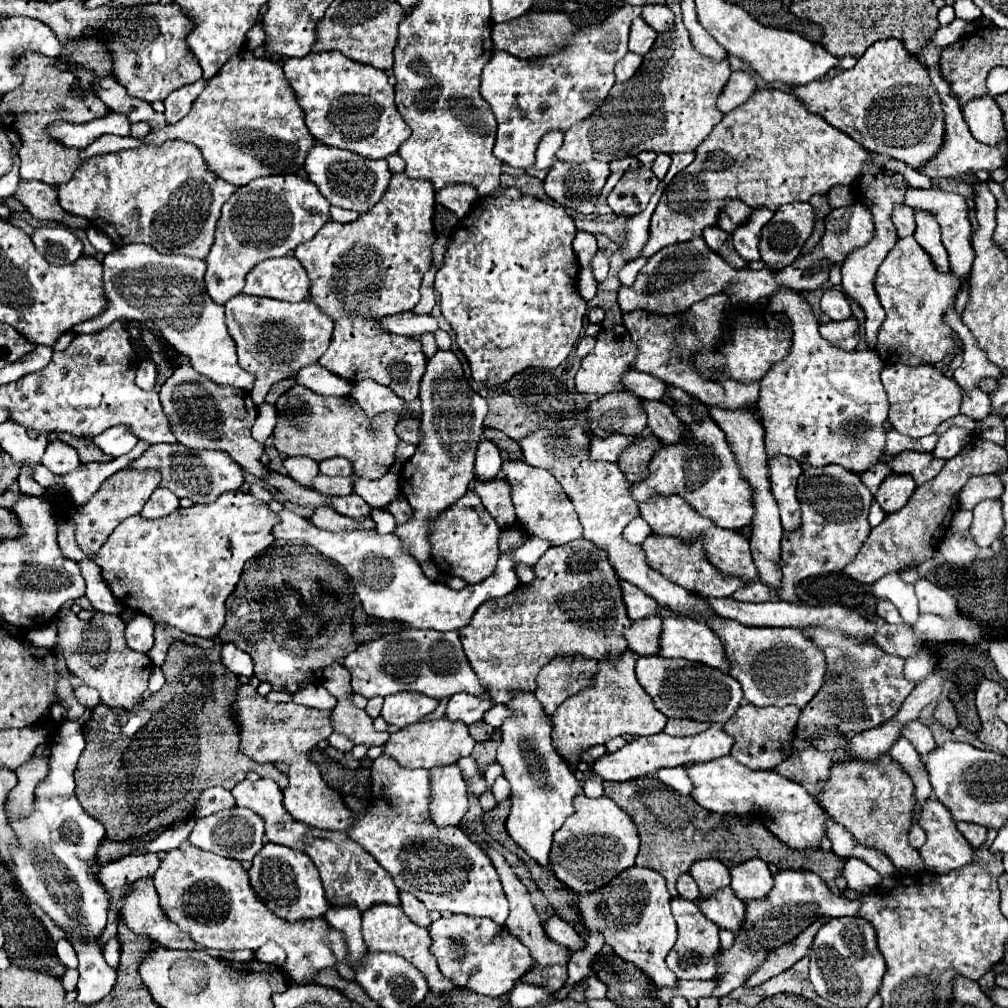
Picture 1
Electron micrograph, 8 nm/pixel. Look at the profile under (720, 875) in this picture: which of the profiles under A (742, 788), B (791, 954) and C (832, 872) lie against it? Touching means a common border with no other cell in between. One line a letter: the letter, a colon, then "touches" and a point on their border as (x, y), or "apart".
A: apart
B: apart
C: touches (709, 858)

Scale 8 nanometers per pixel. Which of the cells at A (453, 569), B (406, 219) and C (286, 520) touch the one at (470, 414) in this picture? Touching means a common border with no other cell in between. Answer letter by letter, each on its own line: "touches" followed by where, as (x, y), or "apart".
A: touches (436, 517)
B: touches (421, 378)
C: touches (405, 547)

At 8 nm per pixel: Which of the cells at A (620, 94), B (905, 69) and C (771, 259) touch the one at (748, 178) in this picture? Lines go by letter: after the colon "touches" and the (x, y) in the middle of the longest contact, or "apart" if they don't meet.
A: touches (709, 133)
B: touches (831, 124)
C: touches (789, 203)

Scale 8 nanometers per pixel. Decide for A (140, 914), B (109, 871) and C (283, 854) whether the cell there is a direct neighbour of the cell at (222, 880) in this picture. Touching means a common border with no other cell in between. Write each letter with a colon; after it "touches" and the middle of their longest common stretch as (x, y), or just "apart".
A: touches (169, 917)
B: touches (157, 867)
C: touches (271, 911)

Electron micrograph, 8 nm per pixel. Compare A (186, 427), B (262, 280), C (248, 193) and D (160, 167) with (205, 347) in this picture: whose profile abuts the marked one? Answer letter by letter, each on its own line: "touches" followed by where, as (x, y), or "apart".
A: touches (216, 382)
B: apart
C: touches (206, 288)
D: touches (159, 251)

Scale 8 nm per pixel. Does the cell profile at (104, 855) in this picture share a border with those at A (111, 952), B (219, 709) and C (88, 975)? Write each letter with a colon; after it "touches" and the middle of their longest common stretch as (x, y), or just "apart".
A: apart
B: touches (119, 840)
C: touches (96, 851)

